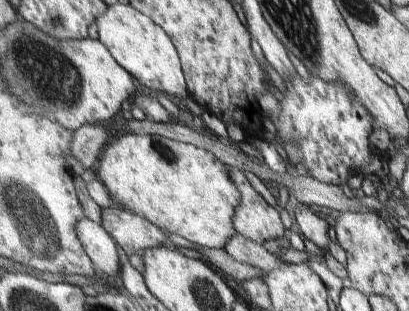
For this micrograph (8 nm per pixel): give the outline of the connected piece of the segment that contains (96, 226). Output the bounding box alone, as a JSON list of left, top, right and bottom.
[77,217,121,275]

